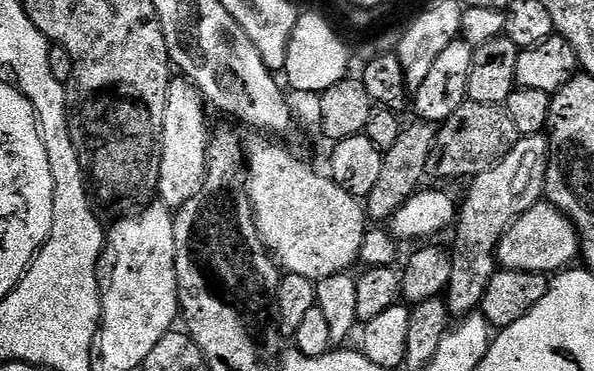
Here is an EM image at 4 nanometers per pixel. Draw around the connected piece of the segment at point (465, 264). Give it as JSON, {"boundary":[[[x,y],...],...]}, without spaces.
{"boundary":[[[541,133],[522,136],[511,151],[495,167],[483,171],[468,182],[465,201],[460,202],[459,216],[455,222],[457,234],[451,244],[451,279],[443,300],[449,308],[450,318],[460,319],[478,312],[487,283],[497,272],[497,248],[505,230],[519,219],[531,206],[542,200],[547,179],[549,161],[549,138]]]}

